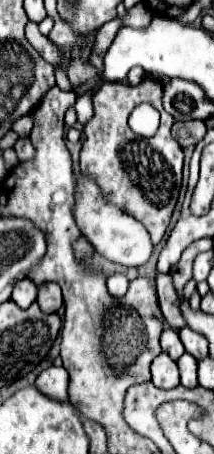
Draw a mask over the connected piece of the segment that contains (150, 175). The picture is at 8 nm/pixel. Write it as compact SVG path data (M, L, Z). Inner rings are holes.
M145 77L135 87L129 83L103 81L93 93L93 107L95 115L83 127L81 171L97 181L109 203L141 221L149 231L153 245L157 245L167 231L177 203L183 167L183 149L171 135L173 117L169 117L161 105L161 83L151 77ZM139 103L151 103L161 113L161 125L149 139L135 137L127 125L127 117Z

